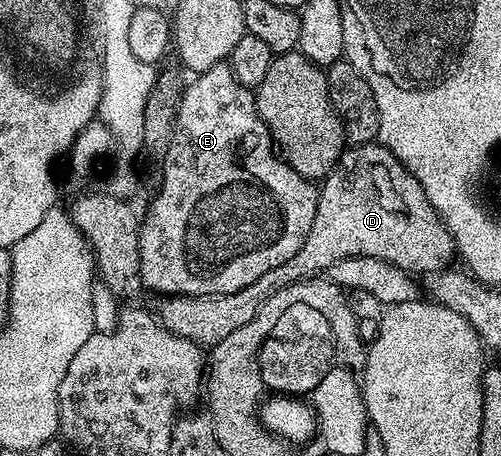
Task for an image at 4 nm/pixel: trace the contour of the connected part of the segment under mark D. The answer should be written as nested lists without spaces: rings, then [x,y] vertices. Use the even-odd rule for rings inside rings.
[[[377,142],[355,144],[343,151],[334,169],[321,181],[318,188],[318,205],[316,218],[312,218],[312,230],[308,230],[308,238],[304,238],[304,246],[288,258],[288,262],[280,262],[280,266],[272,266],[265,274],[260,274],[256,282],[244,286],[244,290],[236,290],[232,294],[216,294],[215,296],[167,296],[163,295],[158,304],[156,319],[163,328],[172,334],[183,336],[199,346],[213,346],[224,342],[228,334],[240,330],[284,286],[292,286],[297,280],[308,280],[325,273],[336,262],[353,256],[380,258],[397,268],[403,268],[411,274],[435,272],[441,268],[449,268],[455,263],[456,249],[454,235],[446,229],[446,224],[438,215],[438,211],[428,202],[420,182],[397,158],[383,145]]]

